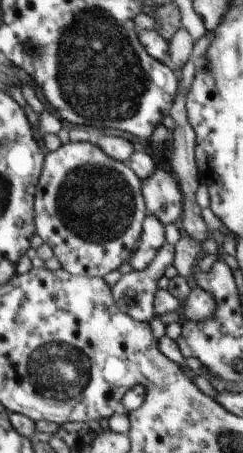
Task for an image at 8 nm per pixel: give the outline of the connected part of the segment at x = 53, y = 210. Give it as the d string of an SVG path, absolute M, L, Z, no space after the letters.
M94 140L67 142L46 154L34 199L36 234L51 247L62 268L71 275L105 277L127 263L139 245L143 220L147 217L141 179L126 162L105 155Z

